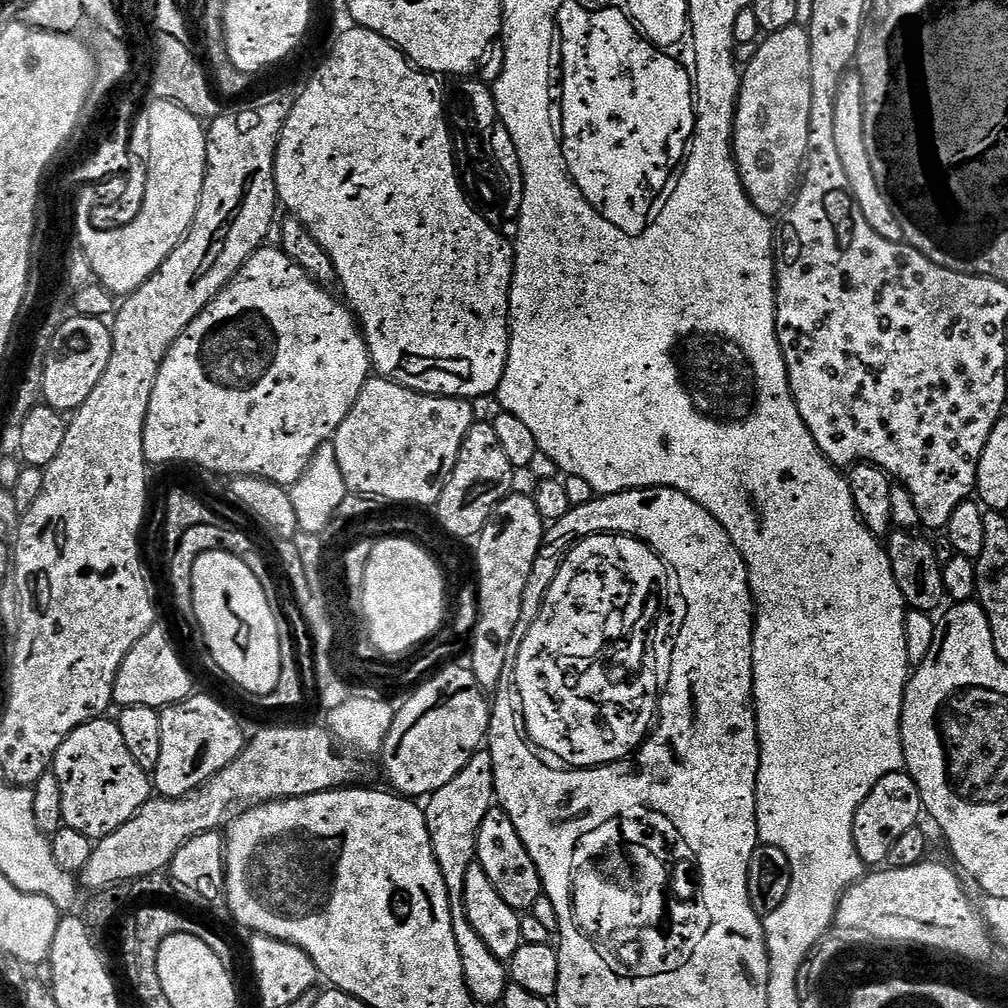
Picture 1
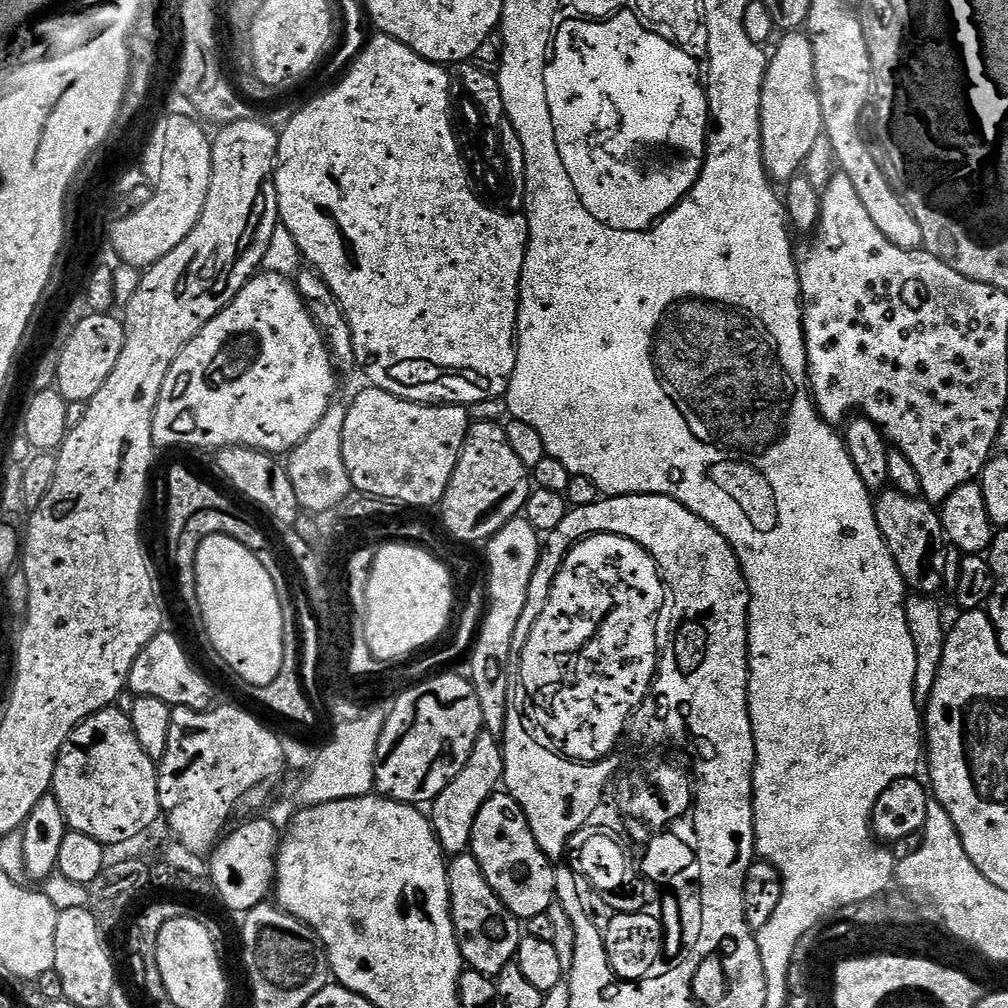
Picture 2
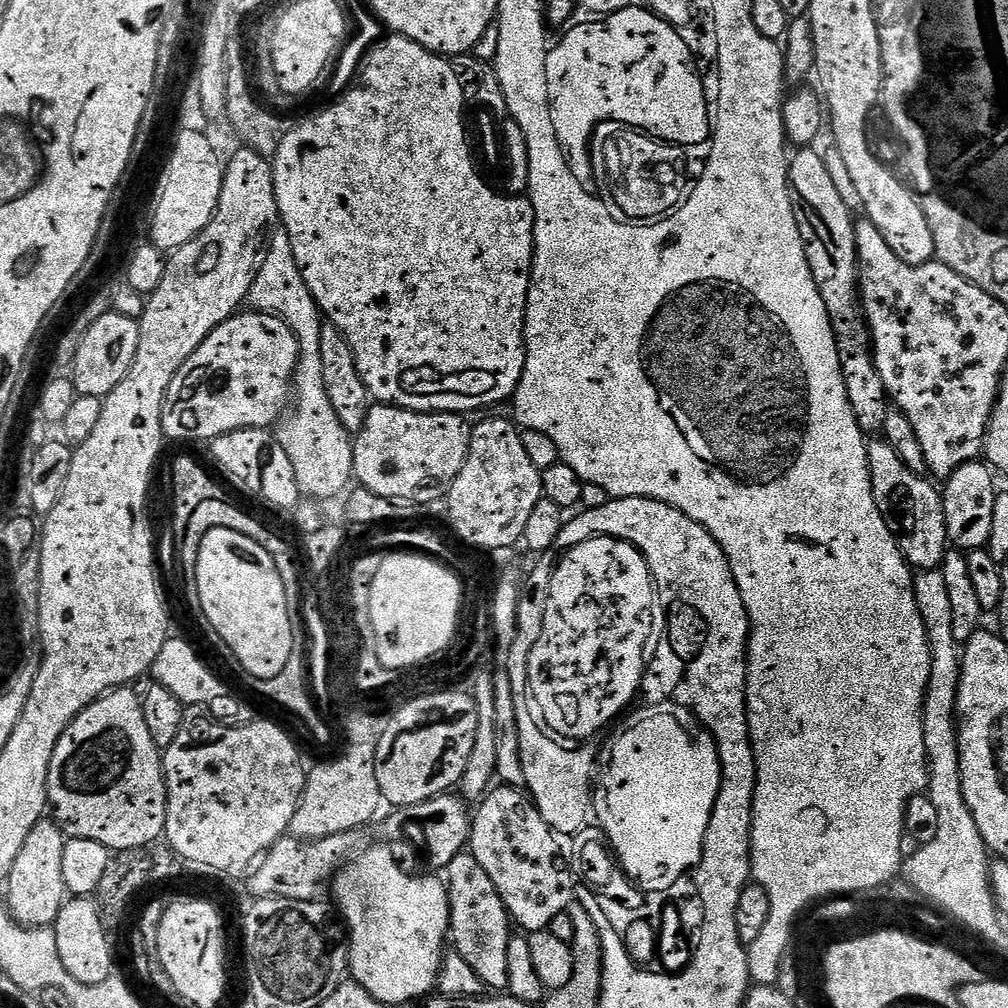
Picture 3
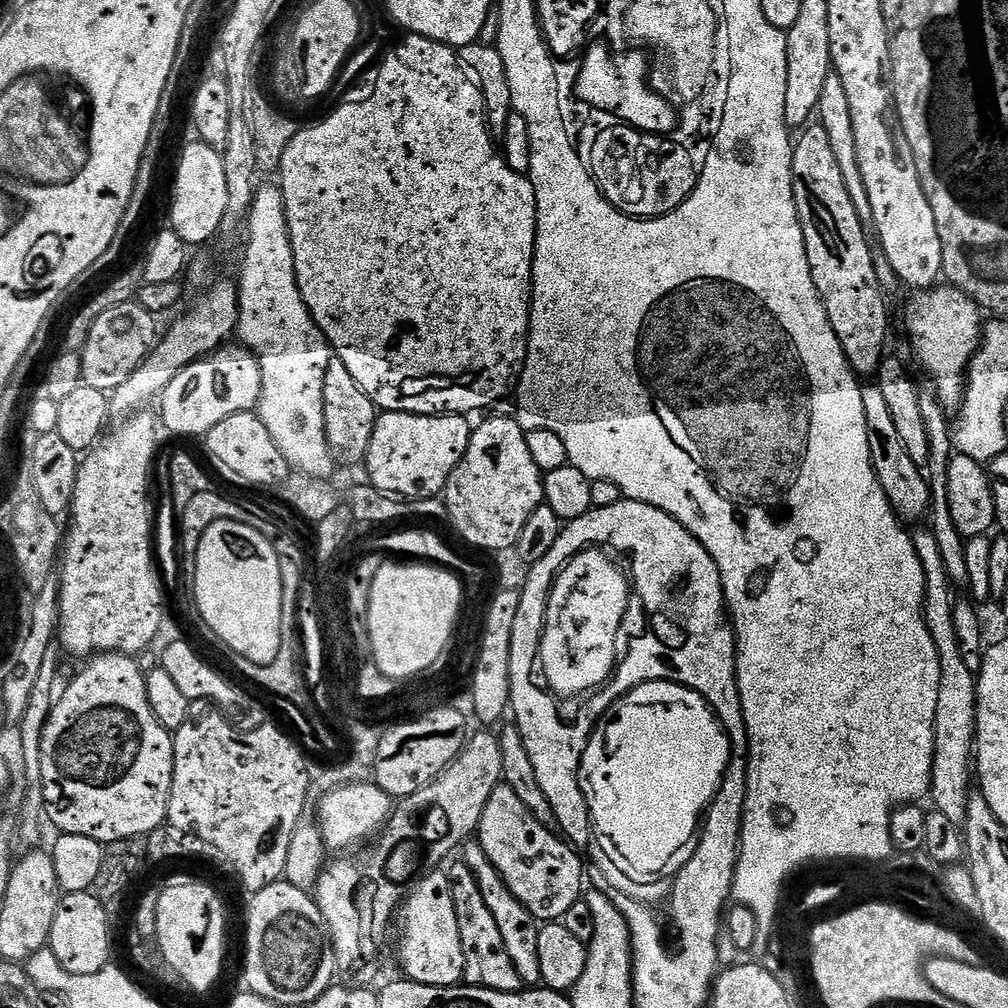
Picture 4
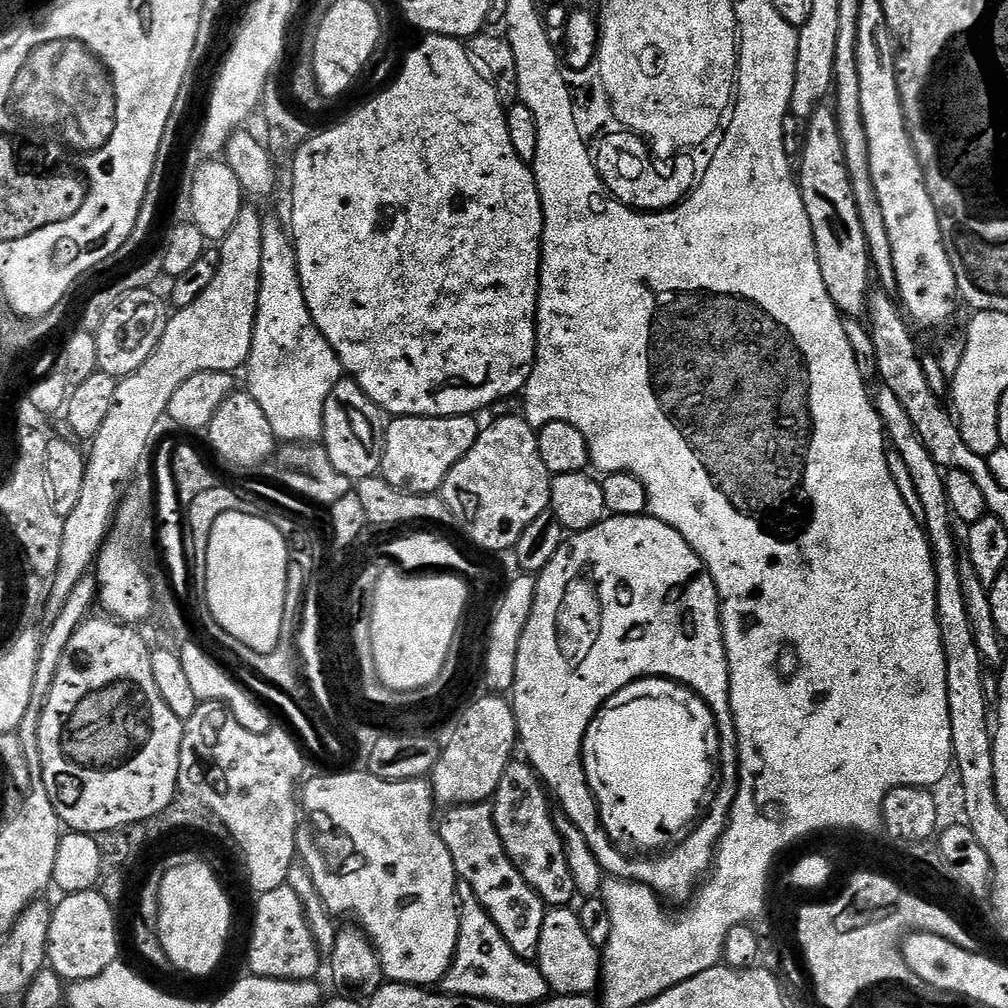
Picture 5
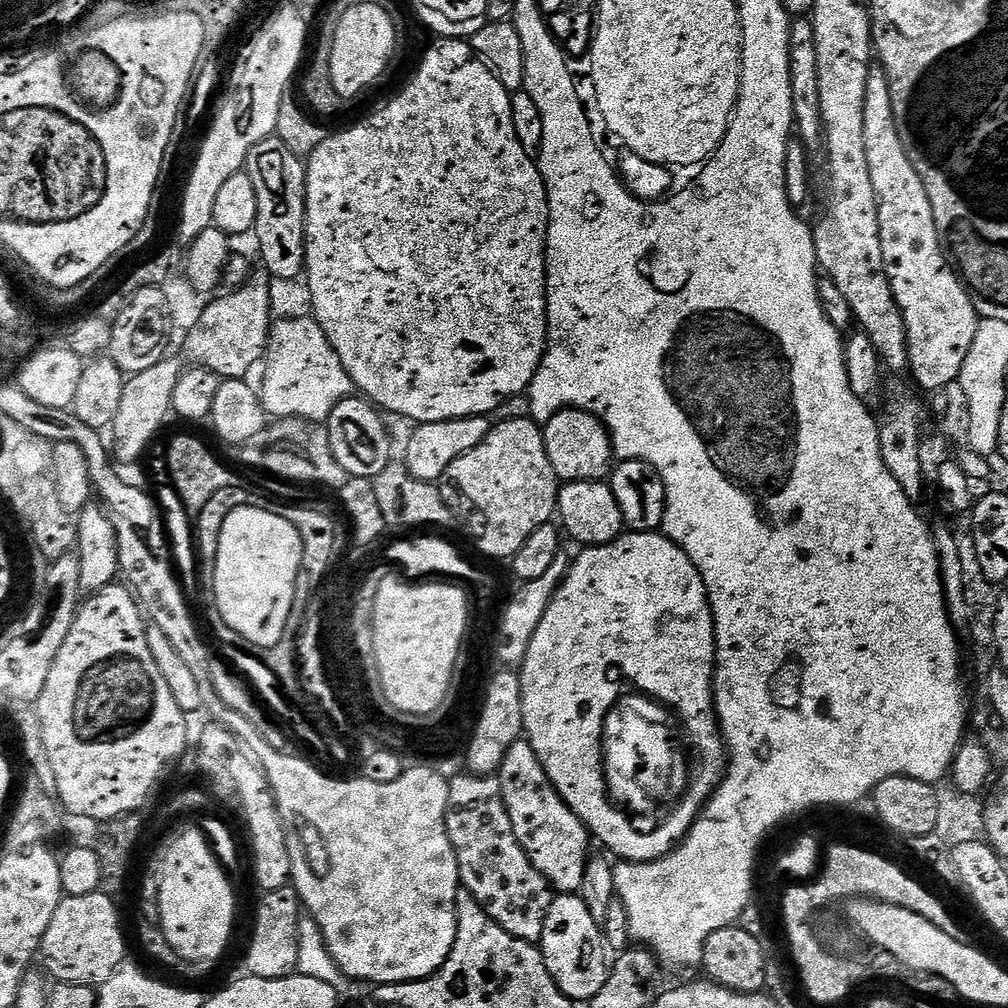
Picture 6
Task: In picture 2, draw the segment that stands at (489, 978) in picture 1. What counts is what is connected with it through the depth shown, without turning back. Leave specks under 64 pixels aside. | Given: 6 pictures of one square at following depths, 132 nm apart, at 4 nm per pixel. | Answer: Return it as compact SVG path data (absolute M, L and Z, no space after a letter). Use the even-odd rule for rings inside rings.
M483 731L474 742L474 750L470 750L470 758L466 758L466 766L438 794L430 805L432 828L436 832L436 841L449 857L458 856L469 851L474 830L474 818L478 818L478 810L482 810L492 793L501 787L504 778L504 749L501 741L493 732Z

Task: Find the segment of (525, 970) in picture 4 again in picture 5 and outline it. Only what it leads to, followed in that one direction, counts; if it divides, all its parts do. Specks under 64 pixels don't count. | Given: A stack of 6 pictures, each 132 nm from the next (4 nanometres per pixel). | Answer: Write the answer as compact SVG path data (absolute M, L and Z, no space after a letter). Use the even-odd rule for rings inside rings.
M491 803L458 804L447 809L444 821L439 821L438 831L450 858L454 858L454 870L459 879L470 882L478 902L486 914L498 926L502 938L510 942L510 950L523 960L536 960L536 951L542 938L542 922L546 905L526 878L518 874L518 866L510 862L510 854L498 838L498 828L494 826Z

